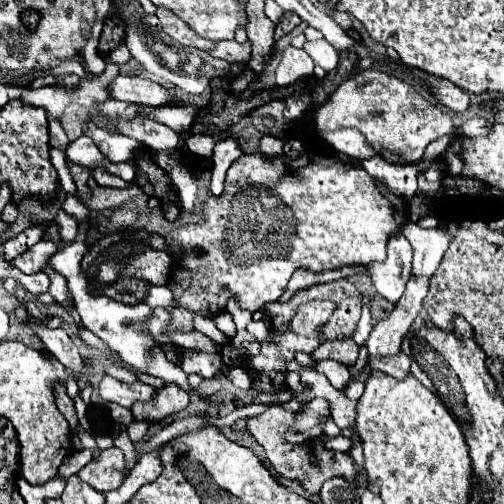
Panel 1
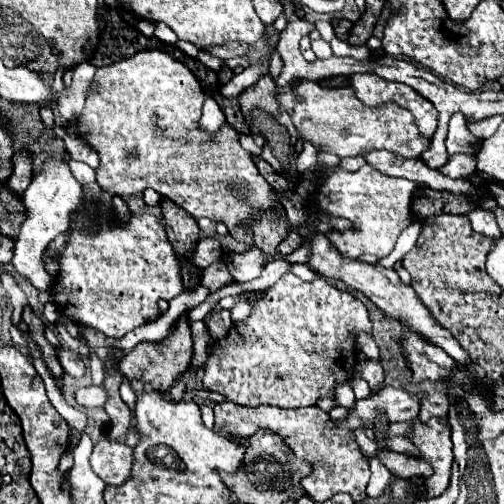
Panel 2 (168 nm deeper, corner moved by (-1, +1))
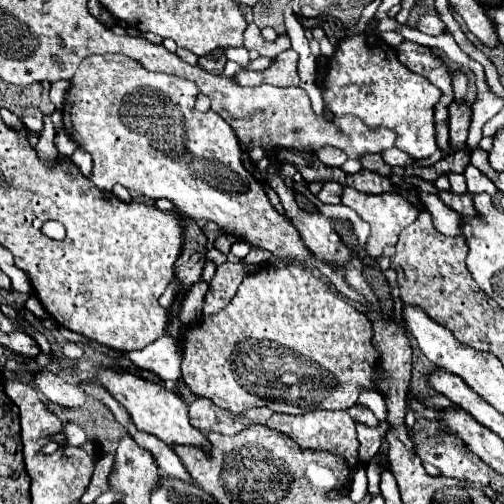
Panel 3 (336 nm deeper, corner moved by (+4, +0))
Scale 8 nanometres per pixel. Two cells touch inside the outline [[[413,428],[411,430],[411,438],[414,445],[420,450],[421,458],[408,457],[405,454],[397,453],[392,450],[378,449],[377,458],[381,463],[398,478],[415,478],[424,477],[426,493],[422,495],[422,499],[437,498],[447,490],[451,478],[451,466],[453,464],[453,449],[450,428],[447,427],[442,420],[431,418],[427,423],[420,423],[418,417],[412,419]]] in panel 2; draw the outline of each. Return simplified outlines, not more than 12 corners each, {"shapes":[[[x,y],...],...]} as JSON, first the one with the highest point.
{"shapes":[[[412,419],[411,438],[434,474],[422,499],[437,498],[451,478],[450,428]],[[378,449],[377,458],[398,478],[429,477],[432,466],[421,458]]]}

